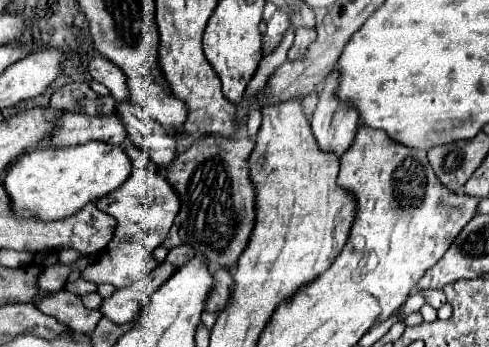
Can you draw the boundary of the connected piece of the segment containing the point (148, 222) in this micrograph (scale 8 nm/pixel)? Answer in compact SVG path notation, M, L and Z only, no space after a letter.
M129 147L125 151L129 153L129 159L133 163L131 177L119 189L97 201L97 207L103 213L109 213L117 219L113 239L109 241L105 251L101 251L97 263L87 265L81 271L83 279L93 281L97 285L111 283L115 287L127 287L133 281L139 281L147 273L151 273L151 269L155 269L151 251L163 243L179 211L179 193L171 187L171 183L165 177L161 177L155 163L137 147Z

